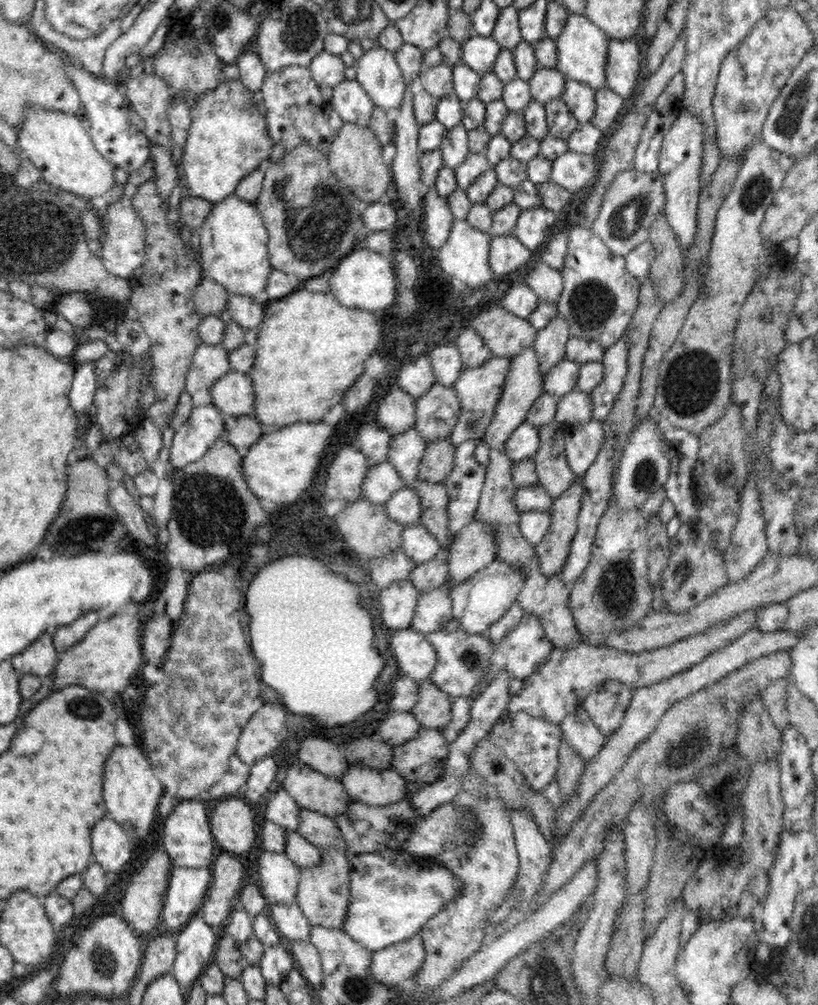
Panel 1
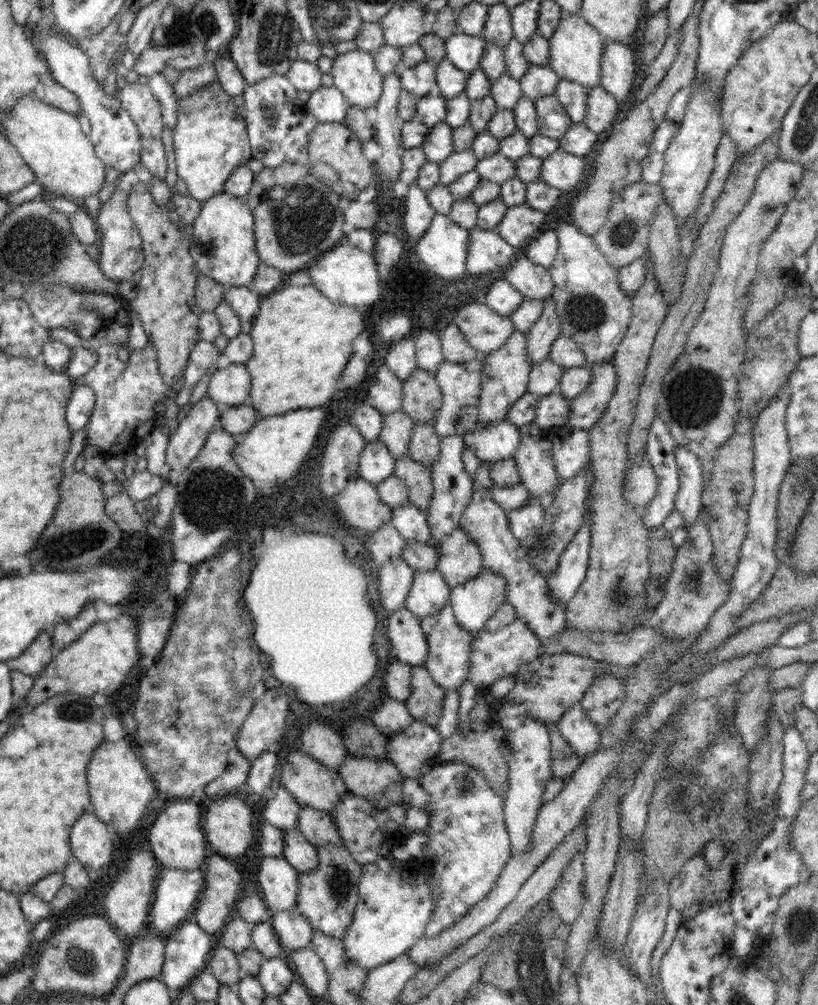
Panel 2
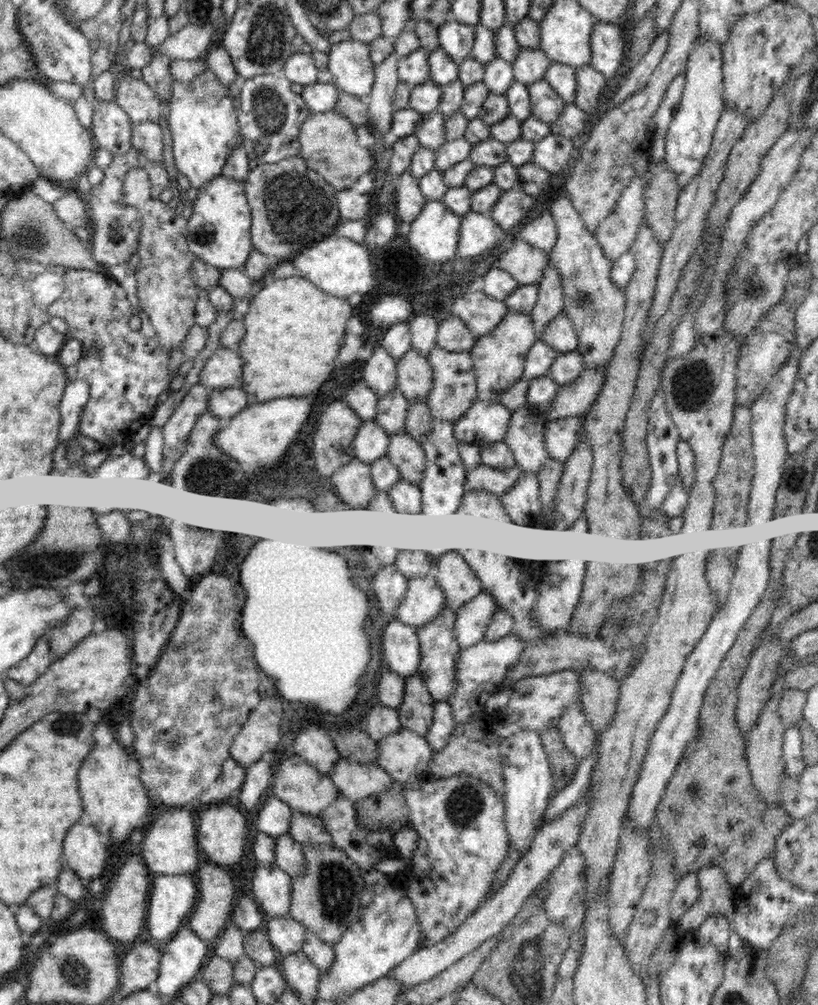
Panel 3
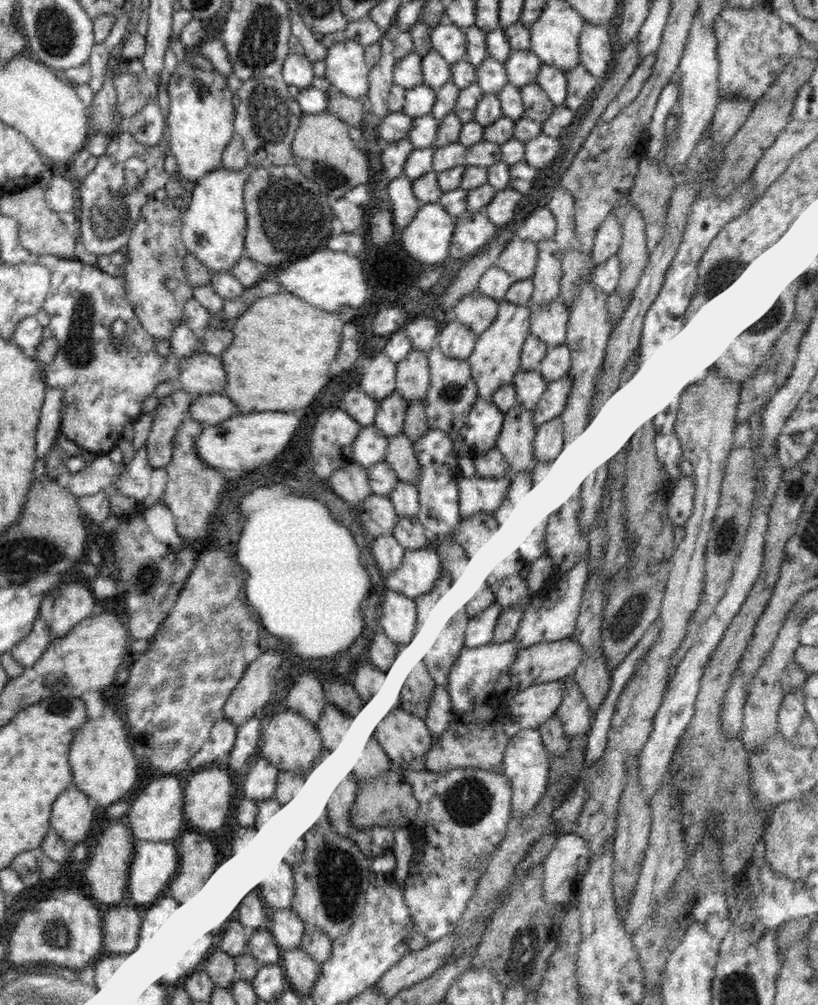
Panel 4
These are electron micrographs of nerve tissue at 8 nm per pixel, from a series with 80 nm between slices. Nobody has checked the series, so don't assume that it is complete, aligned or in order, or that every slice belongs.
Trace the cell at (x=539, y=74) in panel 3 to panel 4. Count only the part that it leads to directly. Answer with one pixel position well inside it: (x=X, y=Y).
(x=522, y=67)

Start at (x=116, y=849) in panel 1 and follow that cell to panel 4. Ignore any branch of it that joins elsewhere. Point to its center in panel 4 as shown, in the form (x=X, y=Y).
(x=72, y=813)

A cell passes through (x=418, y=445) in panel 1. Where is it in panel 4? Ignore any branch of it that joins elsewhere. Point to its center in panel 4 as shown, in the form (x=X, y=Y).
(x=392, y=412)

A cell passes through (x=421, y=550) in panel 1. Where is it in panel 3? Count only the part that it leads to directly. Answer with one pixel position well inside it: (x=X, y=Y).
(x=405, y=496)

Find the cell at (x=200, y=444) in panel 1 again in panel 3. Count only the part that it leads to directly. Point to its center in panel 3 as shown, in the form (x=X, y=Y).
(x=195, y=404)

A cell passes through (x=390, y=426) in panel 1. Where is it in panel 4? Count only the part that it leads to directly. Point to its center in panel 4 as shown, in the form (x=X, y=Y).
(x=379, y=381)

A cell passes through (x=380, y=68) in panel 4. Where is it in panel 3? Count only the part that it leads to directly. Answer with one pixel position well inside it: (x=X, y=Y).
(x=380, y=102)

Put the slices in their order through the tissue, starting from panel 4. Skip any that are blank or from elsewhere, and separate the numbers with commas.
4, 3, 2, 1

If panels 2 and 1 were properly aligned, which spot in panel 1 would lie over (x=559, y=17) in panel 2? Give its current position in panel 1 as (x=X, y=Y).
(x=557, y=14)

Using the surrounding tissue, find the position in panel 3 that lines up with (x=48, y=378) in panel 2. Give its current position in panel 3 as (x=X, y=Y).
(x=48, y=365)

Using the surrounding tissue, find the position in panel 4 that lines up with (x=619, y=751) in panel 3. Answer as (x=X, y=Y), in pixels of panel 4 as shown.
(x=619, y=745)

